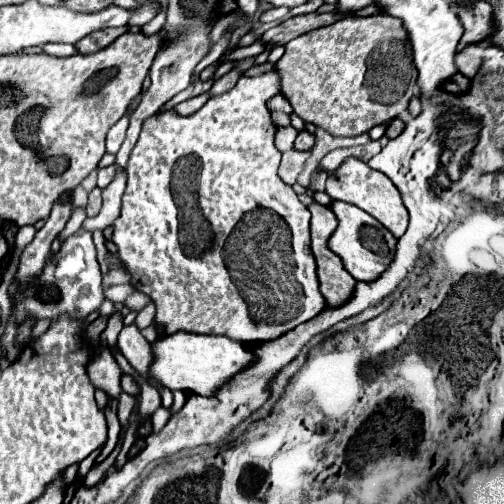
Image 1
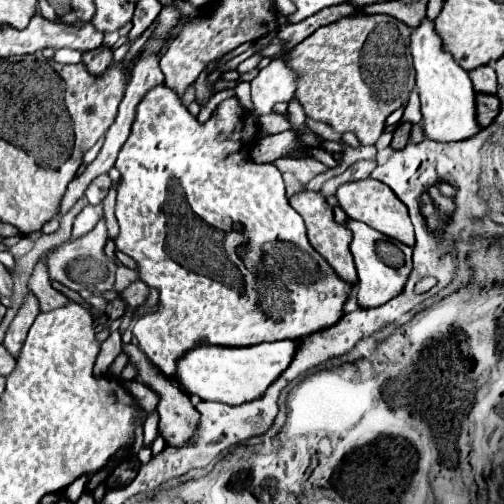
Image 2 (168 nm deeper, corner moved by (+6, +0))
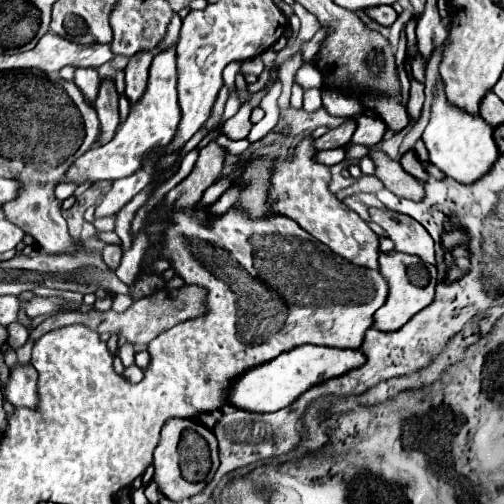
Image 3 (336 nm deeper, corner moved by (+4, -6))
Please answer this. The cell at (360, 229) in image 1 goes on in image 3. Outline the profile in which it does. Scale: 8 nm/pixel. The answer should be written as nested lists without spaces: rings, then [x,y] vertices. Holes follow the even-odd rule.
[[[380,252],[378,258],[378,272],[388,282],[388,298],[380,310],[372,316],[376,330],[398,330],[404,322],[408,322],[418,310],[428,306],[434,298],[434,284],[436,284],[436,268],[432,264],[420,262],[414,254],[402,252]]]

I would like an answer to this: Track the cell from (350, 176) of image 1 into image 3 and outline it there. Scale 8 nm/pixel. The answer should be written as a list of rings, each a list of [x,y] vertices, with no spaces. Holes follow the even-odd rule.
[[[368,208],[368,212],[370,220],[388,234],[398,252],[416,254],[424,262],[434,264],[434,240],[422,224],[406,214],[394,214],[394,210],[388,208]]]

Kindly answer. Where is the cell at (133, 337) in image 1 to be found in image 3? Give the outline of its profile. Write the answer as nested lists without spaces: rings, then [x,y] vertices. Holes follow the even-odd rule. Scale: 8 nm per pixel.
[[[170,418],[170,420],[164,424],[164,428],[162,428],[160,442],[158,442],[156,450],[154,450],[154,468],[156,468],[156,470],[154,470],[154,480],[158,482],[158,490],[160,490],[164,496],[168,496],[170,500],[188,498],[188,496],[192,496],[192,494],[196,494],[196,492],[200,492],[200,490],[204,488],[202,482],[190,482],[190,480],[186,480],[186,478],[182,476],[182,470],[180,470],[180,462],[178,462],[178,440],[180,440],[180,434],[182,434],[186,428],[192,428],[192,430],[196,430],[198,434],[202,434],[202,436],[206,438],[206,442],[208,442],[208,446],[210,446],[210,454],[212,454],[210,474],[212,474],[212,470],[216,470],[216,466],[218,466],[218,442],[216,442],[214,432],[208,430],[204,424],[200,424],[200,422],[196,422],[196,420]]]

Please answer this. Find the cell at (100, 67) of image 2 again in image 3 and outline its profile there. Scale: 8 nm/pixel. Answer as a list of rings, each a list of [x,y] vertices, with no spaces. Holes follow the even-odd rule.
[[[104,78],[100,82],[100,90],[96,96],[96,114],[100,118],[100,144],[110,142],[114,138],[116,126],[118,126],[118,92],[114,86],[114,80]]]

